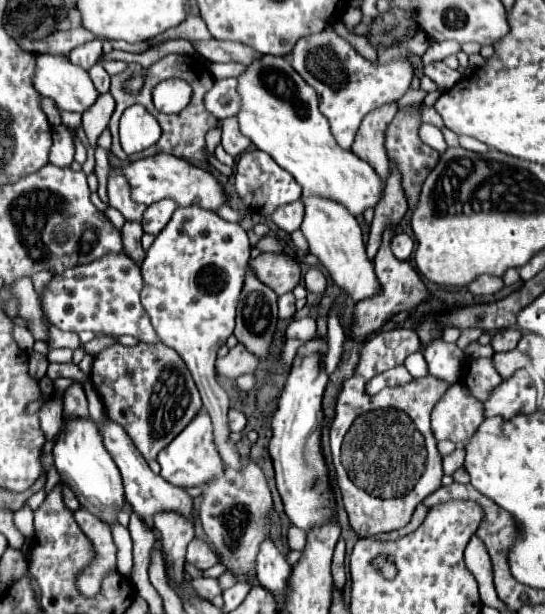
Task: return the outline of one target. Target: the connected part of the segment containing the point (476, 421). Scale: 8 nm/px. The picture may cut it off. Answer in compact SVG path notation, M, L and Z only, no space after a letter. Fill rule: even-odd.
M455 383L433 407L431 429L437 441L449 439L453 443L465 443L479 429L483 419L483 403L461 383Z

